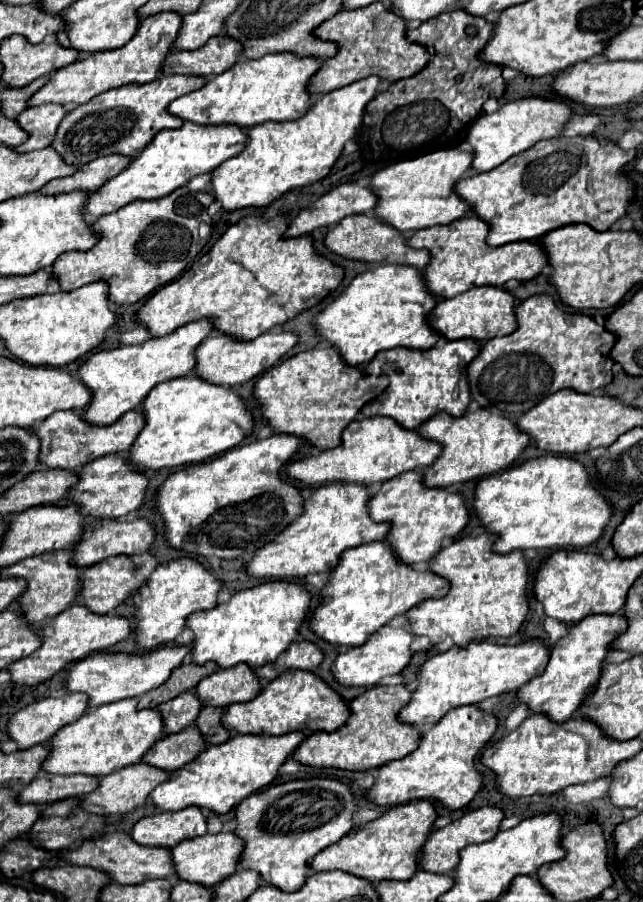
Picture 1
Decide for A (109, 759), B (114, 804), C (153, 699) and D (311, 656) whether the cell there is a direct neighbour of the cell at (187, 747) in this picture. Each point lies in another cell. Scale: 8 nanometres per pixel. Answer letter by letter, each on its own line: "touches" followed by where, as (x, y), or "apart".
A: touches (152, 746)
B: touches (155, 766)
C: apart
D: apart

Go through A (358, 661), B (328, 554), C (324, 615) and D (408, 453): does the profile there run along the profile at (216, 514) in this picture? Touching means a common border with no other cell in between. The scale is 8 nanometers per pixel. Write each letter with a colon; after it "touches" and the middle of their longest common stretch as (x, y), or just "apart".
A: apart
B: touches (278, 533)
C: apart
D: touches (286, 474)

